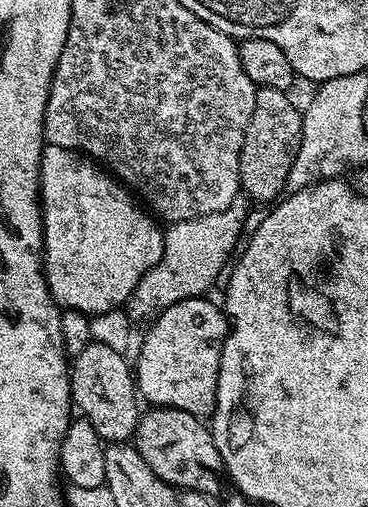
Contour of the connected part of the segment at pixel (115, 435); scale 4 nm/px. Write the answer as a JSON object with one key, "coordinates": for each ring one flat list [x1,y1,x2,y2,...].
{"coordinates":[[91,342,70,363,72,401,79,414,94,425,105,444,128,443,136,434,142,403,136,390,136,377,129,360,109,346]]}

